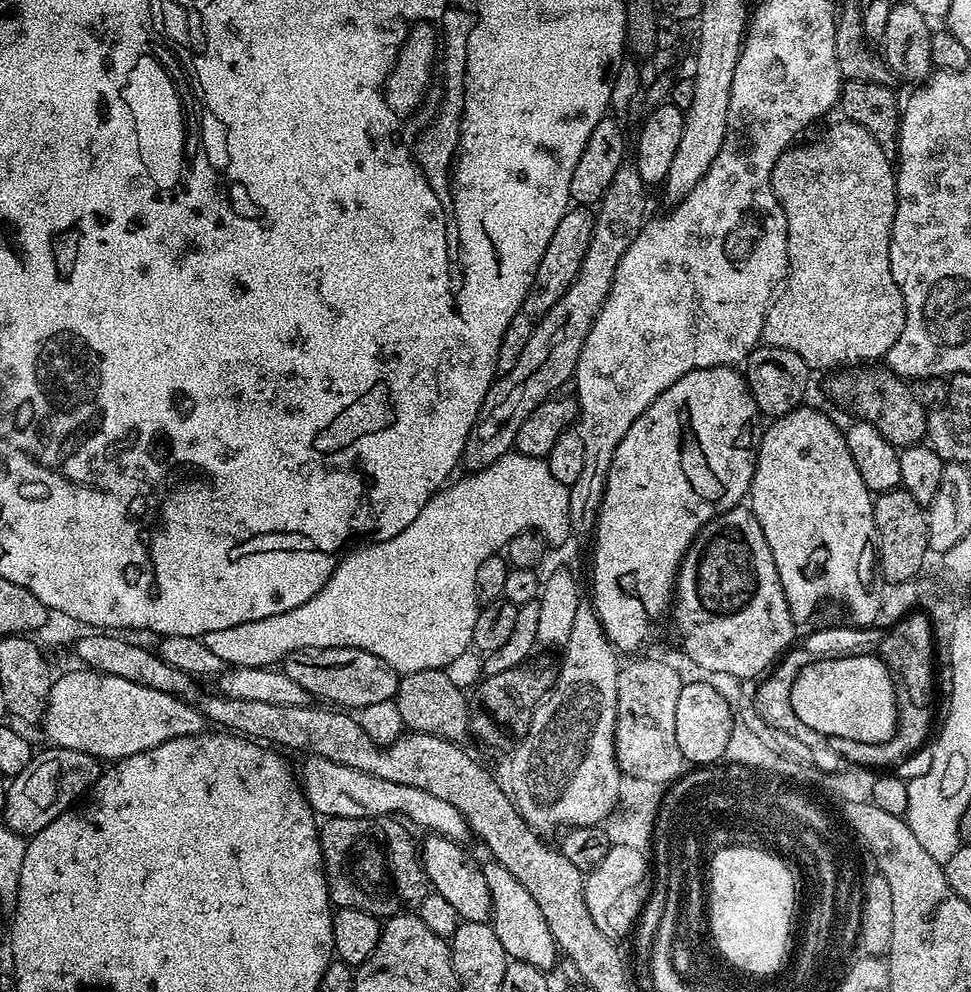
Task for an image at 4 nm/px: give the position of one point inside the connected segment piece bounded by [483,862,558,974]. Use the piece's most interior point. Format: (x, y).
(516, 919)

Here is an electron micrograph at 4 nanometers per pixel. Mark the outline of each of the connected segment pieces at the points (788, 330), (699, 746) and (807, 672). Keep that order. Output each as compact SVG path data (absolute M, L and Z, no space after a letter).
M841 119L840 124L836 124L821 140L816 140L813 144L800 144L789 146L781 156L776 159L776 165L772 171L772 193L776 196L776 201L782 206L784 217L786 218L786 226L788 227L788 275L779 289L778 295L773 299L772 305L768 308L768 313L764 319L764 335L762 337L764 344L773 344L779 348L786 350L794 350L794 354L798 354L798 358L802 358L802 362L808 364L809 369L828 368L827 370L836 370L841 366L850 366L855 362L876 362L879 358L887 357L890 346L894 346L898 342L898 338L902 334L902 326L904 325L904 299L898 290L898 282L894 282L894 274L890 270L890 238L892 237L892 227L894 226L894 214L896 213L896 168L890 161L889 153L882 150L882 146L878 146L878 142L874 142L874 138L870 138L867 130L862 130L862 126L858 126L852 120Z
M688 680L678 694L674 725L678 747L689 765L715 765L723 761L727 742L732 736L733 705L714 685L704 680Z
M879 655L848 656L810 662L794 678L794 690L790 690L790 702L794 706L794 714L810 726L810 730L818 730L825 738L853 739L854 742L886 743L895 734L896 728L896 688L894 673Z

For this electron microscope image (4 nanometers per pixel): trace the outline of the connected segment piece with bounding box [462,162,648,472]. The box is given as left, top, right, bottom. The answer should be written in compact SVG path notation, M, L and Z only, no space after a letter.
M625 162L618 166L614 182L610 182L595 209L594 234L580 263L580 273L576 275L564 297L536 323L534 334L530 334L530 342L526 342L522 354L518 354L518 362L514 362L510 371L493 379L472 427L472 433L466 438L462 464L468 472L479 472L507 452L513 451L516 432L522 422L530 418L532 411L543 400L557 395L563 389L560 387L575 377L582 346L590 334L600 307L610 294L618 262L622 262L622 254L626 254L630 242L646 223L644 207L648 200L644 197L644 192L646 186L638 174L636 163Z

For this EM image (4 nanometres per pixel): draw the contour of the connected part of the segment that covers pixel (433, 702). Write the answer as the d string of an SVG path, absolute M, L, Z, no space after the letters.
M435 668L401 675L395 702L408 732L421 732L460 742L470 732L470 703L464 696L467 696L465 689L456 688L445 669Z

